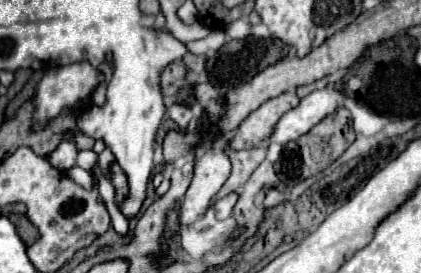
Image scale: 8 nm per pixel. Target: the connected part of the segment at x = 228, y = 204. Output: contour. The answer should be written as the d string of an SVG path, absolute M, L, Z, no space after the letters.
M232 192L232 194L228 194L228 196L220 198L220 200L216 200L216 204L214 204L216 218L218 218L218 220L226 220L226 218L232 214L236 202L238 202L238 192Z

